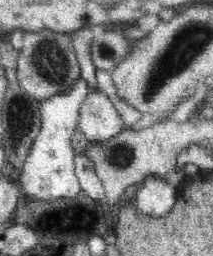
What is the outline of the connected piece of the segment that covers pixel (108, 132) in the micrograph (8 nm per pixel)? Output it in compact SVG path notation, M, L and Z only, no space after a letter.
M89 88L89 93L83 101L78 130L85 135L89 143L101 143L125 131L124 123L115 105L111 103L105 92L99 88Z

